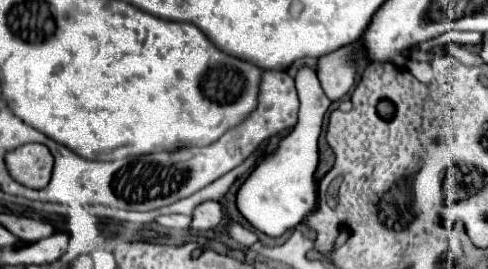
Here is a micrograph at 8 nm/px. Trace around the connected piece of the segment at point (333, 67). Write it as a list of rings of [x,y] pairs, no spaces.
[[[341,47],[333,53],[327,53],[319,57],[317,61],[317,77],[321,81],[321,87],[325,95],[331,101],[341,99],[355,83],[355,49],[353,47]]]

